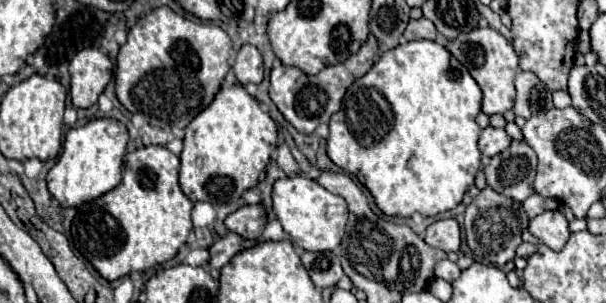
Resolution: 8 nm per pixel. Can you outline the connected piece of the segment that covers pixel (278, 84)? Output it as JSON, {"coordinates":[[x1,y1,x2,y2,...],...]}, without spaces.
{"coordinates":[[369,36,367,44,363,44,355,56,351,56,343,64,323,68,315,76,303,74,299,68,289,68,283,64,275,66,271,70,269,96,289,124,293,124,301,134,313,134,319,124,323,124,323,122,327,124,329,118,341,108,341,100,343,100,347,88,373,66,377,52,379,52,379,44,377,44,377,40,373,40,373,36]]}

